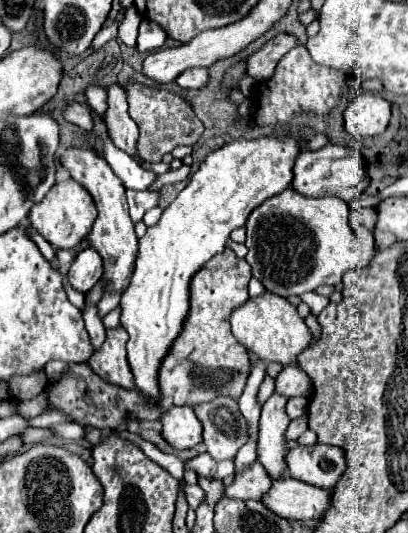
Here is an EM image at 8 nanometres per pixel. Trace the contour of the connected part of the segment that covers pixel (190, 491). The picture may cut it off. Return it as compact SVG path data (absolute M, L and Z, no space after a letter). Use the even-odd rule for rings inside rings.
M184 483L184 485L182 485L182 491L184 491L184 495L188 495L186 501L188 501L190 509L196 509L196 507L198 507L198 501L202 501L202 489L200 489L198 485L188 485L188 483Z

